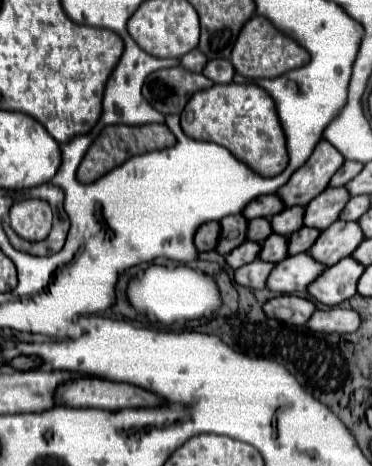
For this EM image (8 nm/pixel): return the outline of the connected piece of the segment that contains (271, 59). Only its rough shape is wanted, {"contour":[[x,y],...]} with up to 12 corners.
{"contour":[[263,16],[239,32],[231,64],[245,78],[277,78],[309,54]]}

